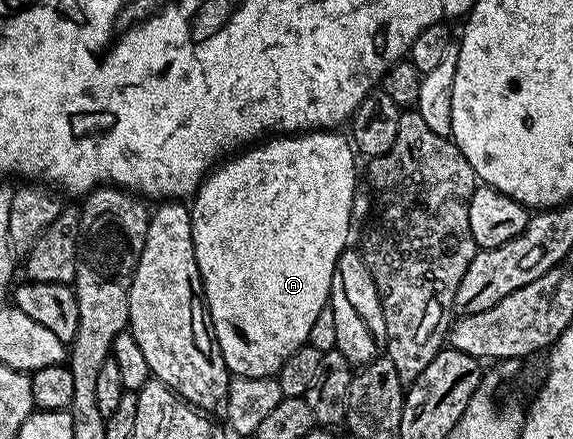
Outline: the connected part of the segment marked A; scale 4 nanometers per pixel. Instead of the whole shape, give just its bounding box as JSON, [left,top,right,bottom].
[189,130,359,377]

